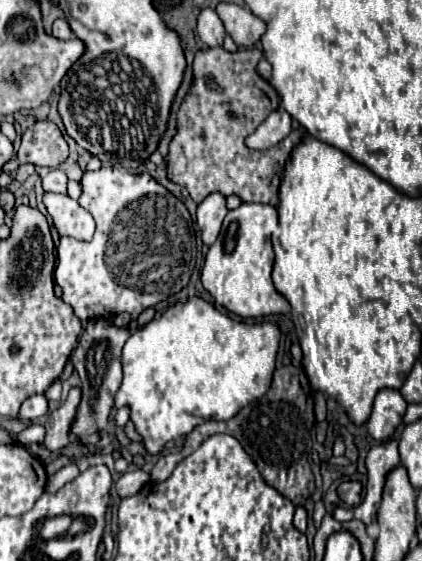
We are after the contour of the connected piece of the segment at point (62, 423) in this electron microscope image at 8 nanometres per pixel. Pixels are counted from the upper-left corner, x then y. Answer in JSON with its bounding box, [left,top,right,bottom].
[45,388,81,452]

